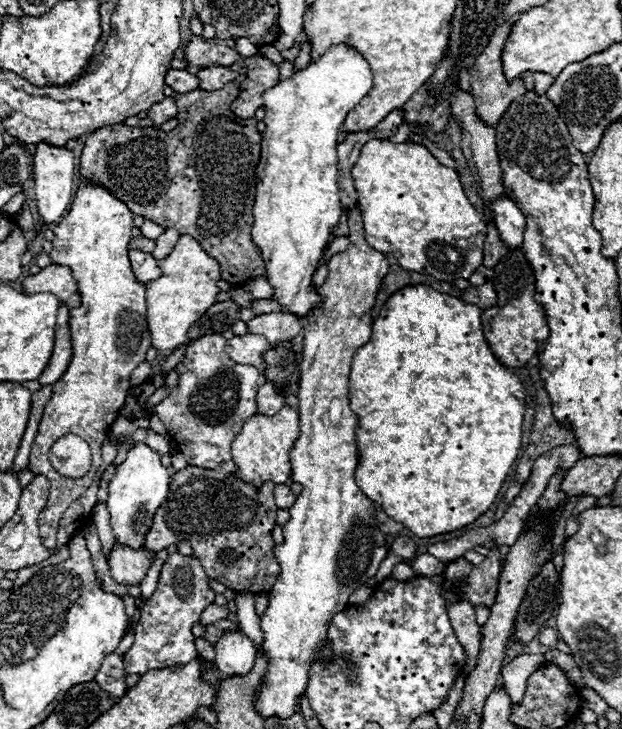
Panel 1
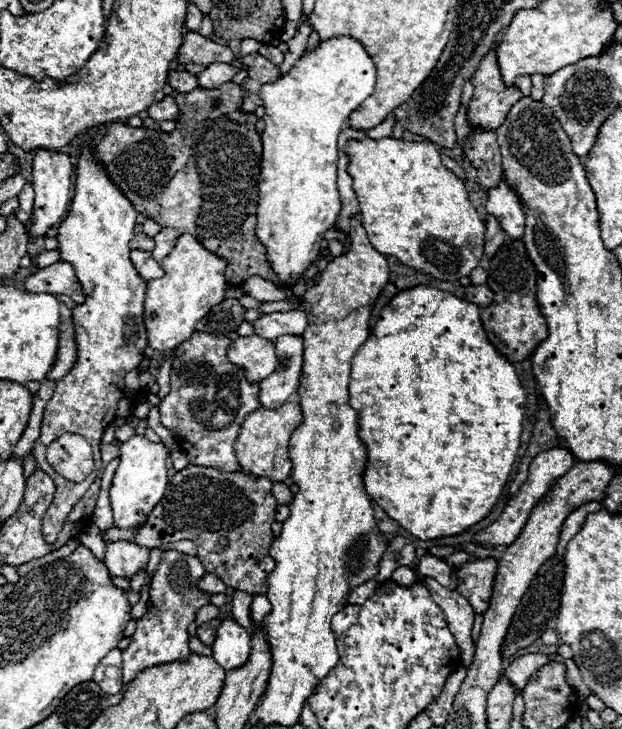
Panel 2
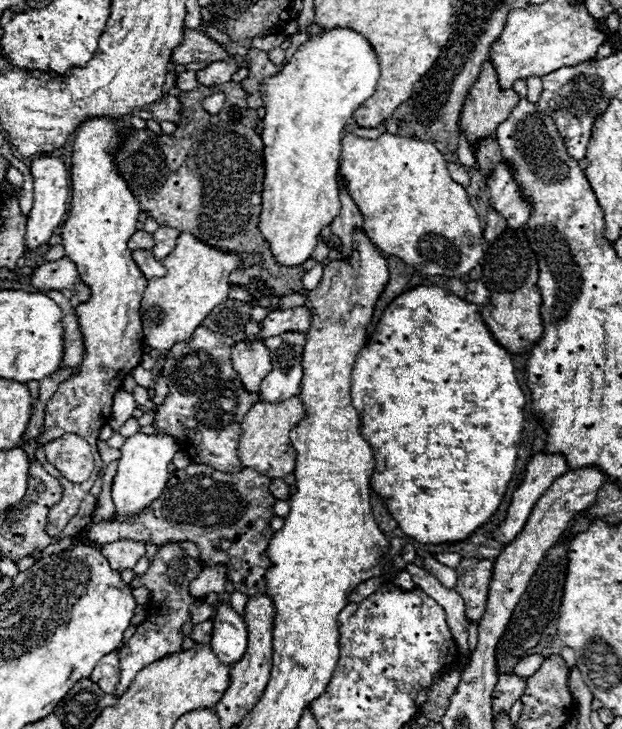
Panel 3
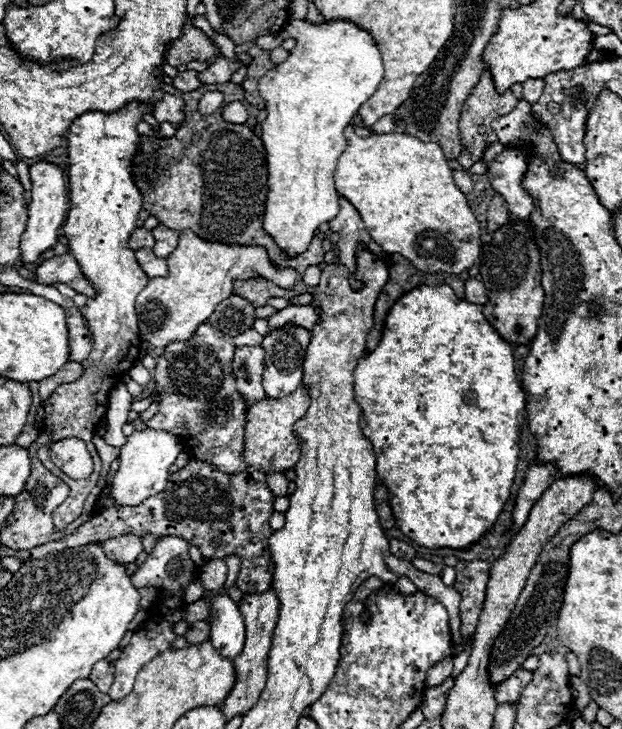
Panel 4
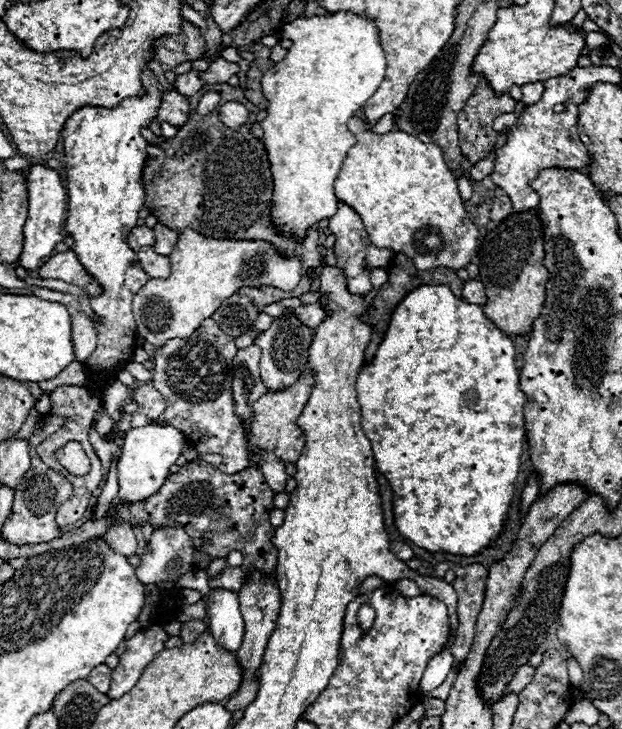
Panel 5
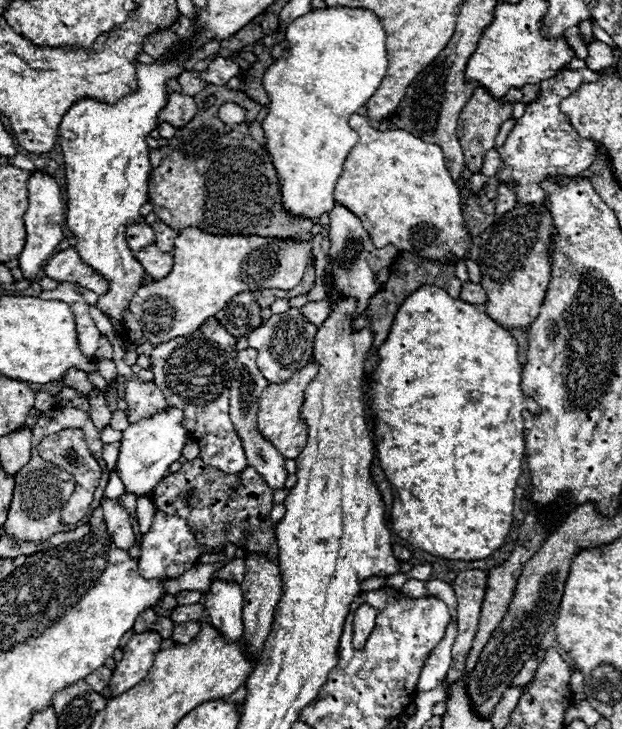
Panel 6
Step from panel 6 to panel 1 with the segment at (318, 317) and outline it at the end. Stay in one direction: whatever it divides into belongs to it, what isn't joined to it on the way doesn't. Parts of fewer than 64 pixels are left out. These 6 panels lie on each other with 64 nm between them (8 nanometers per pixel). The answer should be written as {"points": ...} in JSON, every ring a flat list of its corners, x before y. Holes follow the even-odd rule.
{"points":[[286,312,260,314,248,322,248,332,262,334,270,344,280,344,288,338,296,338,302,332,302,328,304,320,300,320,296,314]]}

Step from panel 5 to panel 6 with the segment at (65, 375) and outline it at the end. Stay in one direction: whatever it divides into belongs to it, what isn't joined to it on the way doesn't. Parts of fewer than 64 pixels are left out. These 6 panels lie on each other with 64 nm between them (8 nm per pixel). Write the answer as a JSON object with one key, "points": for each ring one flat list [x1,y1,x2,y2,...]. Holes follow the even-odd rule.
{"points":[[70,368,70,370,66,372,66,378,64,378,64,380,62,380,62,378,58,378,56,382,58,382,58,384,72,386,72,388,80,390,82,394,90,394,90,392,94,390,94,384,88,380,86,372,82,372,82,370,78,370,78,368]]}

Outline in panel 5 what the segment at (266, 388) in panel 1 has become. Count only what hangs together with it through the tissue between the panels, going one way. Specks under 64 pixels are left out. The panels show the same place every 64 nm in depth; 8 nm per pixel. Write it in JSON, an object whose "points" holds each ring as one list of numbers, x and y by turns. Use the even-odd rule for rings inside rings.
{"points":[[294,314,274,318,272,326,256,336,254,344,260,346,260,350,262,350,260,374,264,376,268,390,292,386,298,380,300,372,308,368,308,350,310,350,312,338,314,338,314,330,304,326]]}

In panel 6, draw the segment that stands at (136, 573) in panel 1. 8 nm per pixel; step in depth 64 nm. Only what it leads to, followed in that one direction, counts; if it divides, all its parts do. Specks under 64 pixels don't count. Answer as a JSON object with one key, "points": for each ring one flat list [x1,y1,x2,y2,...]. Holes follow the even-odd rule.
{"points":[[102,498,100,508,104,510,106,528,112,536,112,542,120,544,120,548,124,548,124,550,130,550,130,546,134,542,134,532,132,532,128,510,120,506,118,498]]}

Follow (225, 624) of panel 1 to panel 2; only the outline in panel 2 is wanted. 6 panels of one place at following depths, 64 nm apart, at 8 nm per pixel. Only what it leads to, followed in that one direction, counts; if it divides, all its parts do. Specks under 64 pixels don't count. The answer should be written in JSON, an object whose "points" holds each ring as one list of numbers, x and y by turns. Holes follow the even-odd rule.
{"points":[[210,620,210,622,206,624,206,628,204,628,204,624,198,626,198,634,196,634,196,638,198,638,200,642,204,642,206,646,212,646,214,636,216,636,216,626,218,626,218,624,220,624,218,620]]}

